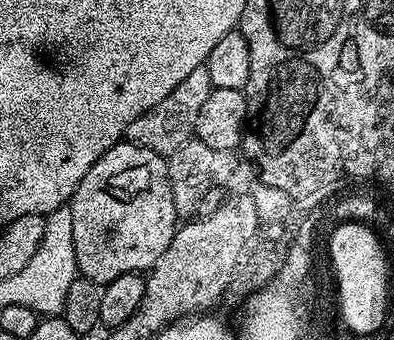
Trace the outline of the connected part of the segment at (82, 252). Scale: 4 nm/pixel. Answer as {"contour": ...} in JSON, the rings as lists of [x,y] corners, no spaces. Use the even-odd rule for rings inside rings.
{"contour":[[[118,142],[108,148],[87,170],[83,182],[75,190],[68,205],[71,230],[75,238],[75,262],[82,277],[104,286],[128,272],[148,273],[154,262],[171,246],[171,238],[179,227],[175,198],[171,198],[171,182],[166,157],[153,149],[132,142]]]}

